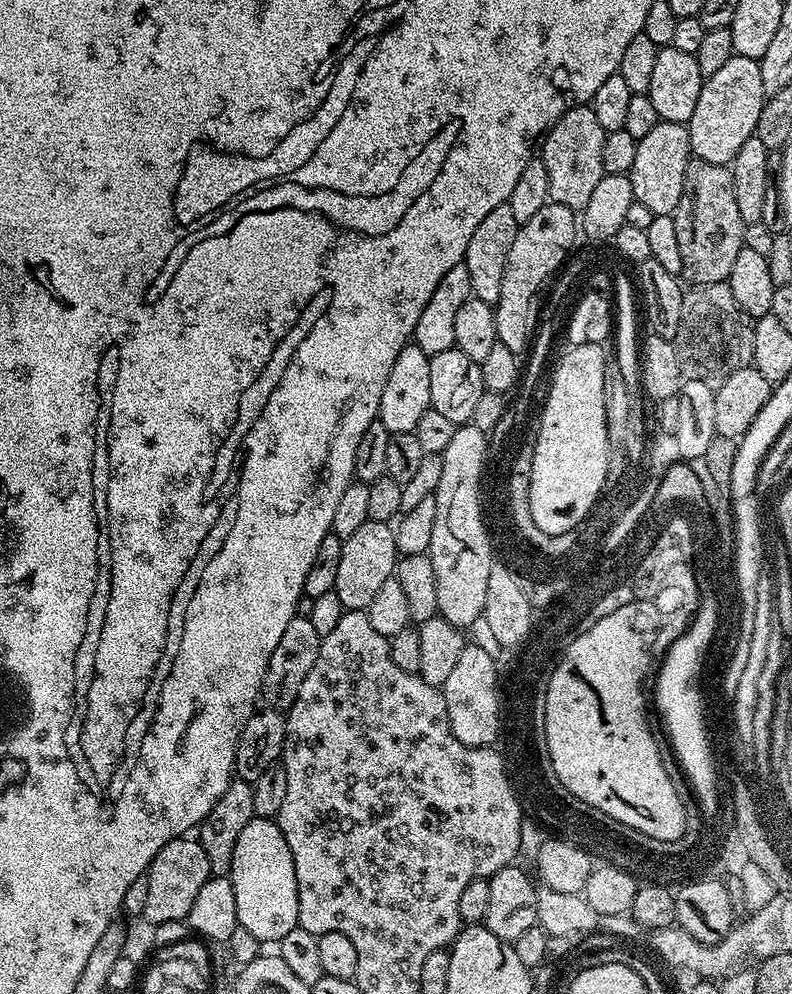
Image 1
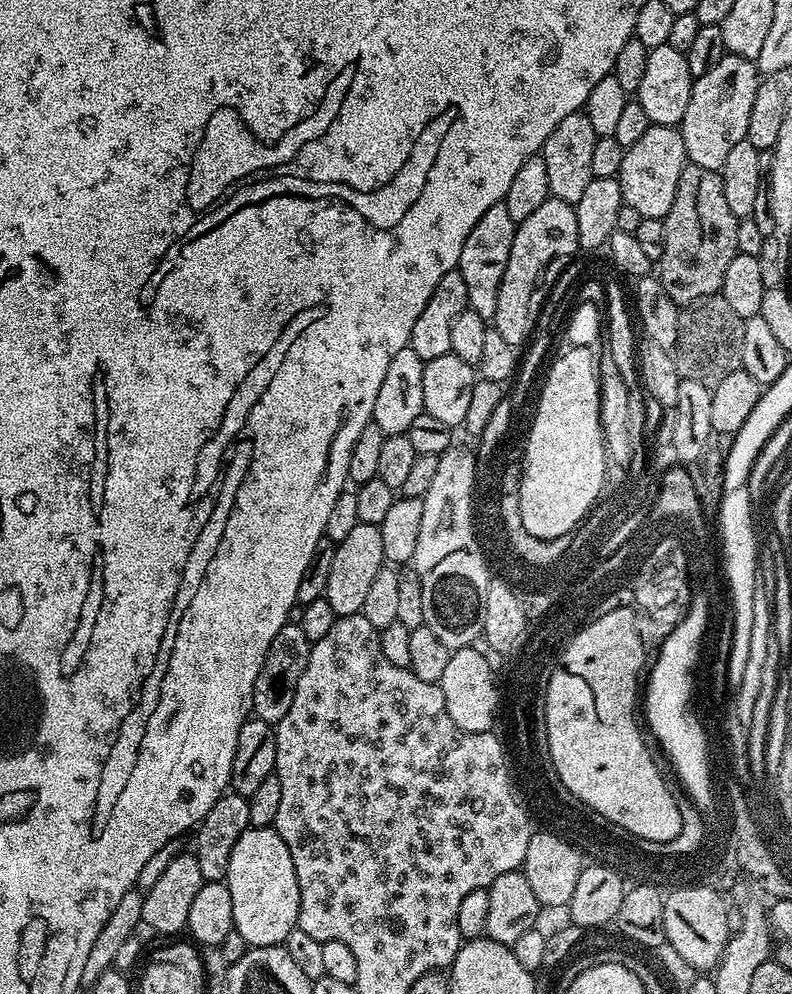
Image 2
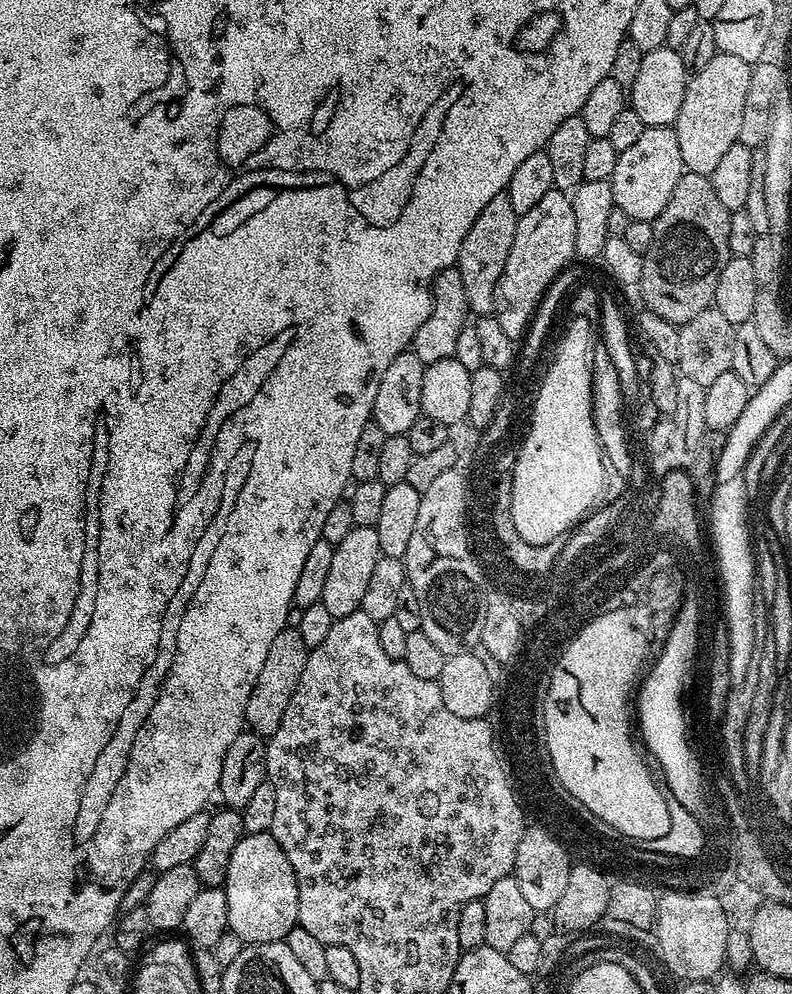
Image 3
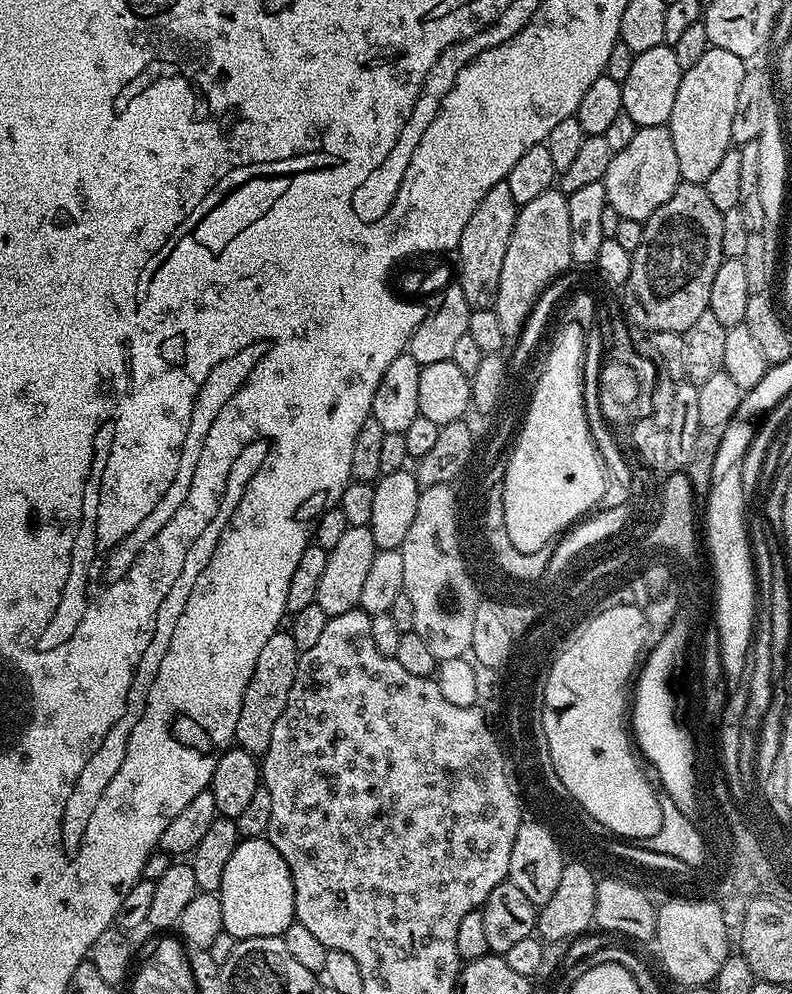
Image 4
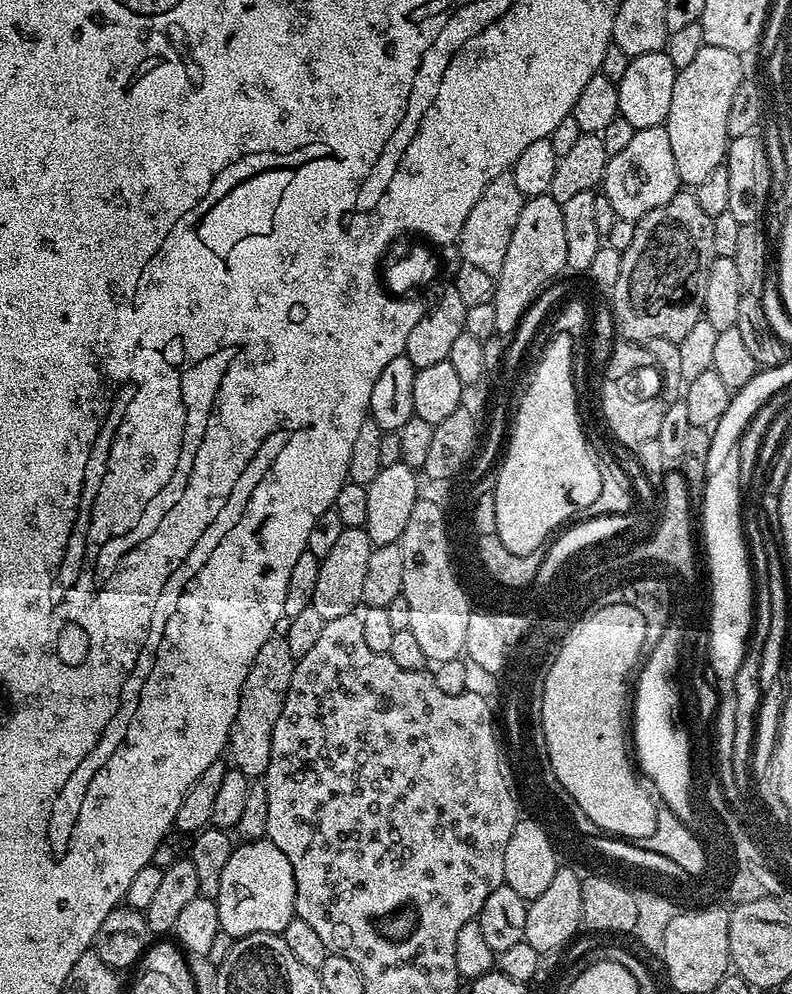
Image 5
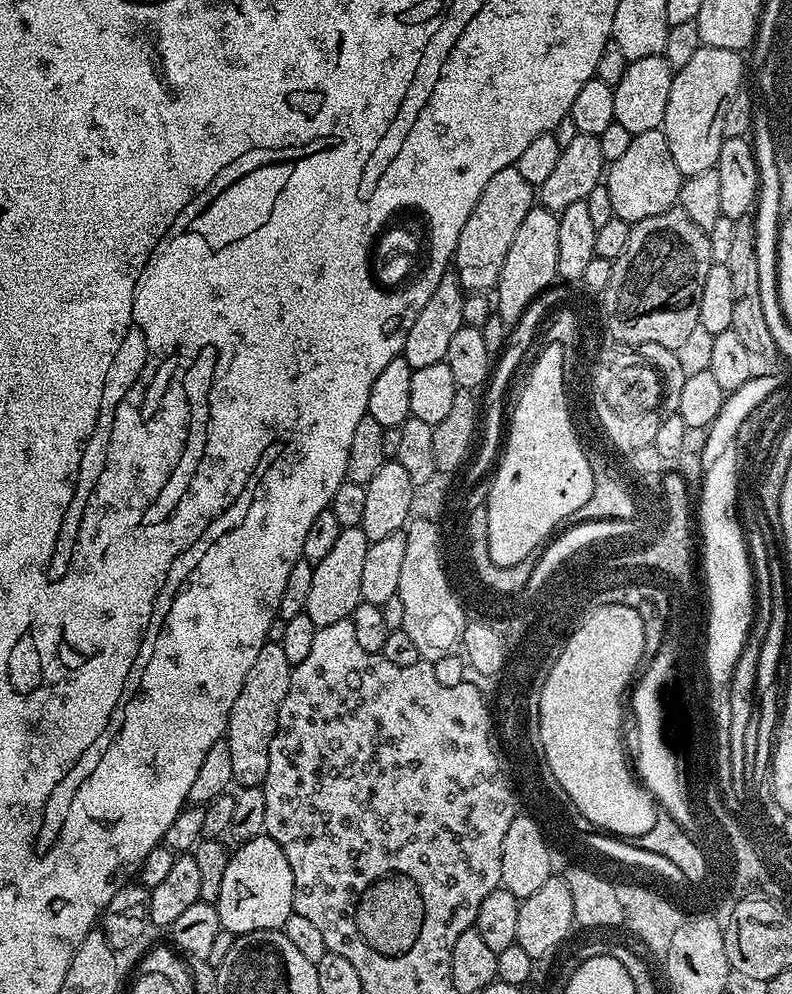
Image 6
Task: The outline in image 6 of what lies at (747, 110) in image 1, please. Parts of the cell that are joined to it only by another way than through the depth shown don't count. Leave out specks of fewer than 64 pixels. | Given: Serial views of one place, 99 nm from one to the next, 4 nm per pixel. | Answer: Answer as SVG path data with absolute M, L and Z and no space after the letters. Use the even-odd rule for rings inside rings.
M699 47L690 62L674 72L662 131L666 134L666 142L670 142L670 154L674 154L674 166L678 166L681 177L702 174L702 170L715 168L718 150L722 150L725 138L720 113L720 48Z

